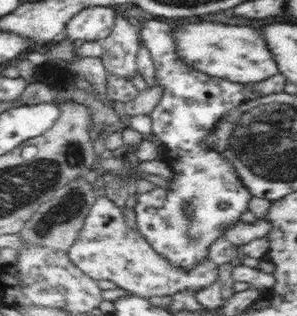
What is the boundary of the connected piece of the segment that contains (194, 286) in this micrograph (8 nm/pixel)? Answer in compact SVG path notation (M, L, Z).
M106 196L97 197L84 226L68 250L69 259L88 277L96 281L108 279L118 287L142 298L171 297L183 290L198 291L219 280L218 265L210 258L190 270L181 270L162 258L139 234L124 223L124 209L116 207Z

